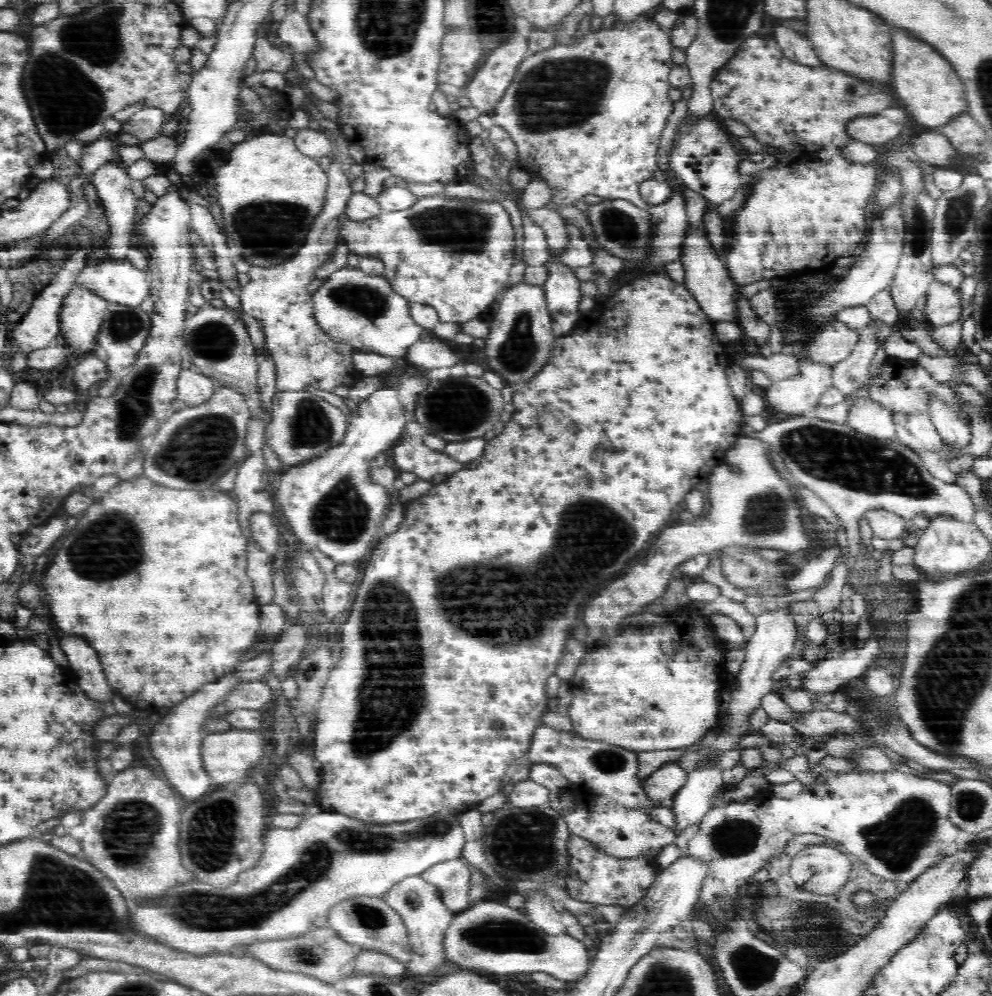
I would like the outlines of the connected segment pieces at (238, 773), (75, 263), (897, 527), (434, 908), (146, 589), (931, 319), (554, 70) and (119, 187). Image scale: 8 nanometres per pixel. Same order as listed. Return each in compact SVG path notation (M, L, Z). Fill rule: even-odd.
M226 730L208 733L200 742L201 766L205 773L218 786L236 784L245 778L246 772L261 760L264 749L264 734L257 731Z
M76 250L70 258L64 262L62 270L55 276L55 280L37 296L30 310L25 314L18 325L13 328L13 336L15 341L11 343L13 352L21 350L28 353L37 348L43 348L53 344L53 339L57 336L56 312L60 310L60 303L68 295L73 288L73 275L76 274L81 267L86 265L88 258L88 250Z
M880 508L864 510L861 521L864 521L874 531L876 539L890 540L906 537L904 530L905 519L890 510Z
M410 875L378 896L401 916L406 927L408 962L405 963L405 976L437 975L447 969L447 950L443 942L454 915L436 897L434 888L436 885L422 880L420 875Z
M143 474L134 478L132 480L121 480L118 482L116 487L110 489L109 492L103 494L102 497L95 499L95 502L91 504L91 506L79 516L79 522L73 529L70 529L66 532L66 535L62 540L62 548L56 552L56 556L52 561L52 565L49 568L46 568L43 579L41 582L44 584L44 590L46 591L46 595L44 597L44 602L48 602L47 608L49 609L49 613L53 618L53 622L65 632L76 632L76 634L82 634L82 636L86 636L88 638L88 642L92 644L96 650L98 650L99 659L102 665L102 670L104 671L104 676L106 680L108 680L108 686L110 686L113 692L118 692L118 696L122 696L122 699L125 699L128 703L132 705L134 709L148 710L152 711L162 706L168 707L176 707L180 702L184 702L186 698L190 698L194 696L196 691L202 686L207 685L211 682L216 682L220 677L224 675L230 675L234 671L234 664L236 664L236 660L238 660L238 656L241 653L246 652L249 648L259 647L257 645L256 638L258 638L258 632L261 630L261 622L260 615L261 605L256 602L255 594L253 593L253 584L251 583L250 578L248 578L247 573L247 532L240 530L241 524L238 524L238 512L239 507L236 498L233 494L228 493L224 490L216 490L216 488L208 488L208 490L174 490L174 488L168 488L168 486L162 486L162 484L158 482L154 482L152 479L146 478Z
M935 278L926 294L924 320L931 327L960 321L963 309L960 296L960 290L955 284L944 283Z
M642 12L635 18L617 18L612 28L602 26L598 32L586 32L582 36L572 36L570 38L559 39L552 48L540 50L539 52L529 52L524 60L516 66L512 82L506 86L501 99L497 101L494 111L491 113L494 124L503 127L509 132L511 139L517 148L517 163L526 171L538 174L540 178L557 184L559 193L550 201L546 208L556 210L554 204L570 204L574 200L583 199L586 194L595 194L610 199L628 200L641 209L648 208L649 204L641 197L639 186L648 179L655 178L656 162L658 162L658 142L667 120L674 110L674 100L670 96L671 82L669 81L670 68L674 62L670 56L673 45L671 44L670 33L662 29L652 17L652 12Z
M117 161L104 163L100 168L90 174L90 183L96 191L96 197L102 203L104 209L105 220L108 222L110 238L108 238L108 250L112 255L126 256L130 242L132 242L132 234L136 230L136 212L138 212L138 201L132 191L131 178L126 174L125 167Z

